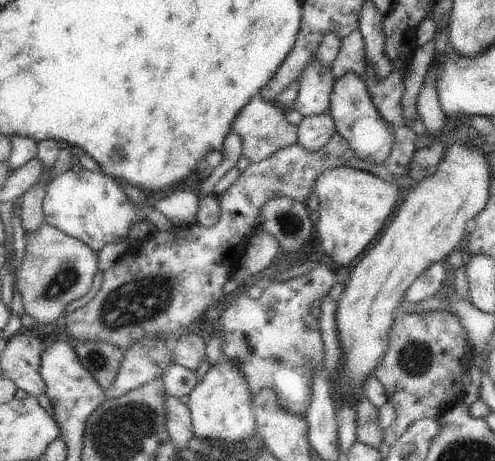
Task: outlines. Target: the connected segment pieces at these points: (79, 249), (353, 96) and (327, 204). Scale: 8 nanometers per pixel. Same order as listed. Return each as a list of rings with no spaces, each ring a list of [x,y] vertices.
[[[43,220],[43,225],[36,233],[26,233],[26,256],[19,269],[18,290],[22,294],[26,312],[35,320],[36,324],[50,324],[63,316],[64,308],[84,296],[92,284],[93,276],[97,273],[98,253],[77,238],[68,236],[58,227],[50,226]]]
[[[356,73],[344,74],[335,78],[330,97],[330,114],[338,131],[363,160],[377,165],[387,161],[394,144],[394,128],[382,118],[367,91],[367,84]]]
[[[337,166],[322,171],[313,184],[319,198],[320,219],[316,226],[322,250],[330,256],[333,266],[346,266],[358,258],[366,246],[382,230],[386,218],[395,209],[398,192],[394,180],[351,166]]]

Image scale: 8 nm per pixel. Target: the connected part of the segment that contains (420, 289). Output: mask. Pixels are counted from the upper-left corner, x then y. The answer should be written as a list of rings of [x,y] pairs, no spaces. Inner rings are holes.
[[[444,260],[431,264],[410,284],[402,301],[420,302],[434,298],[434,295],[442,288],[446,272]]]

